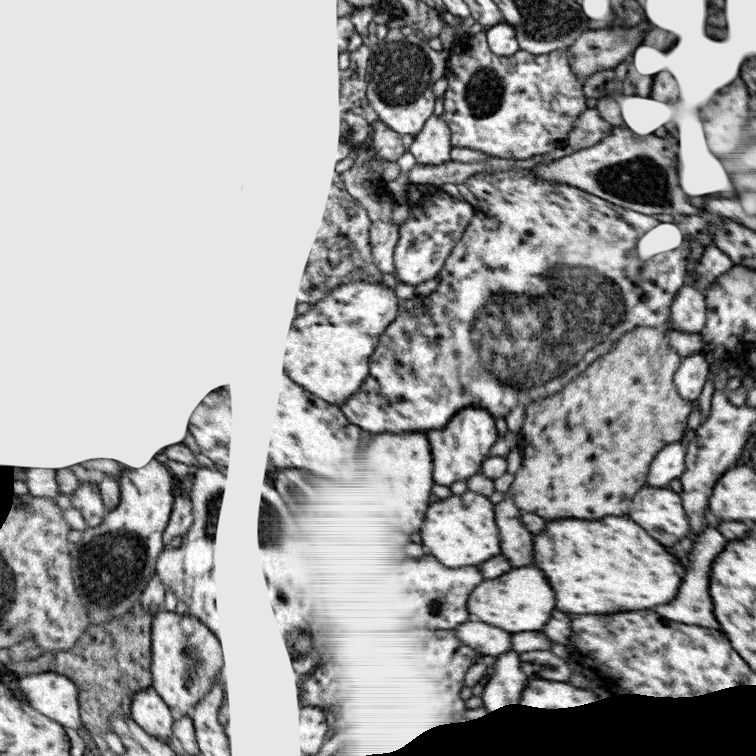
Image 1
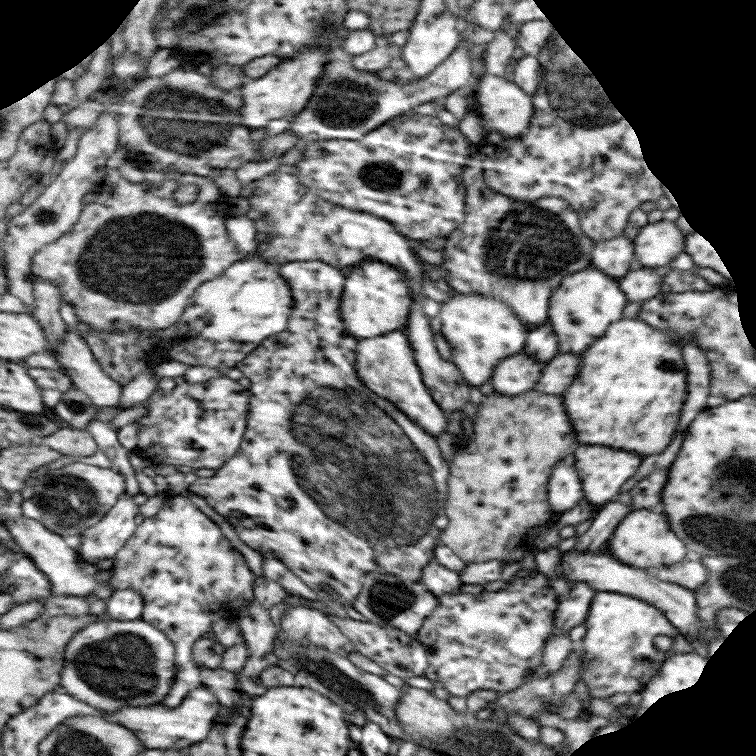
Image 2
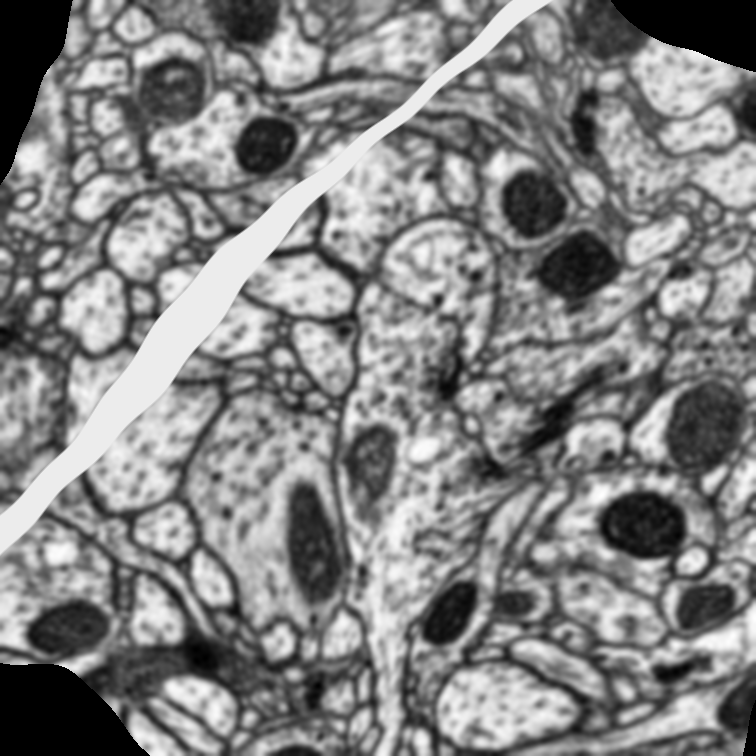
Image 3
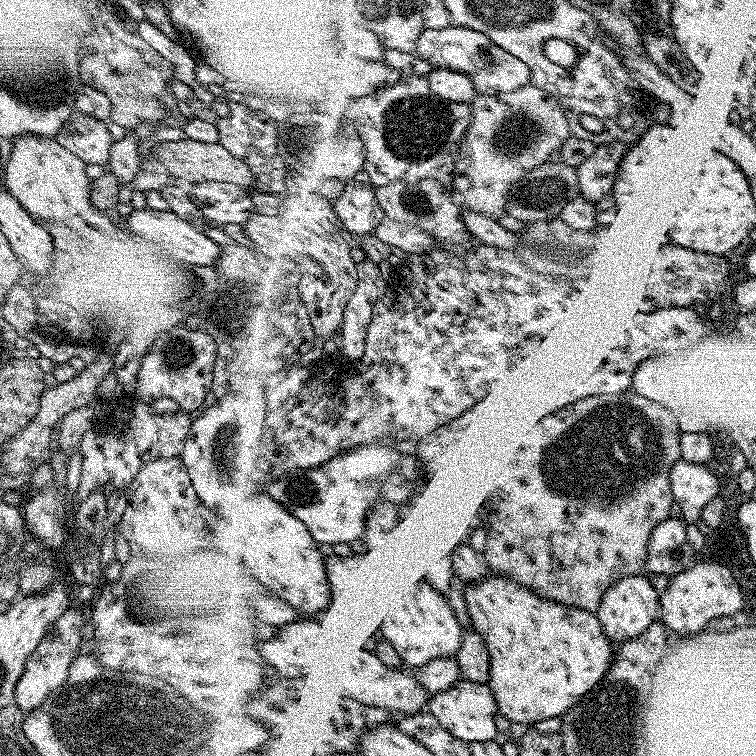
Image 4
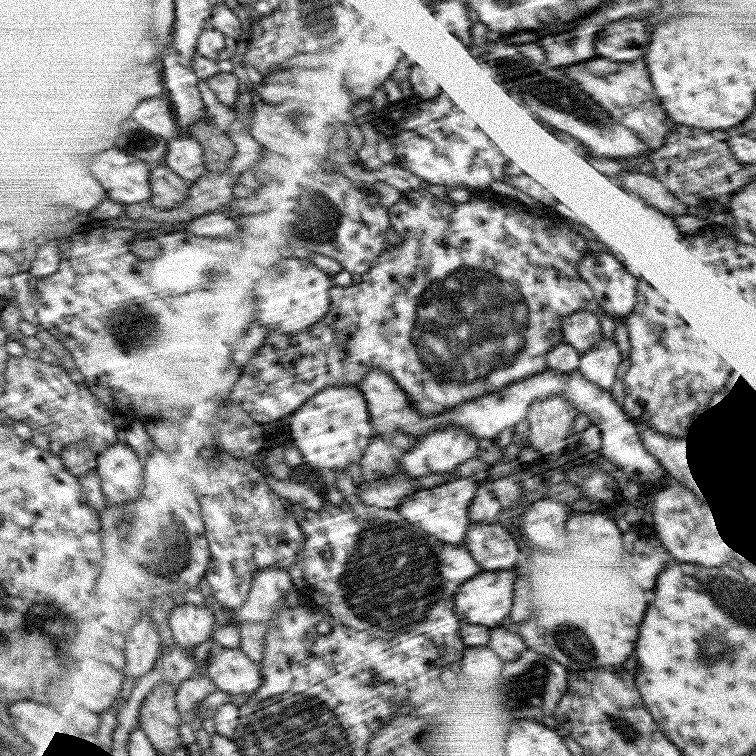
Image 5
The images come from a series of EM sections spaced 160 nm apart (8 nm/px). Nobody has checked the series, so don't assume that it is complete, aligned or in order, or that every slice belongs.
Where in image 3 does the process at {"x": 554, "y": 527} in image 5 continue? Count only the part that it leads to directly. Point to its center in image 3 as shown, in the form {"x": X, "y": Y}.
{"x": 211, "y": 582}

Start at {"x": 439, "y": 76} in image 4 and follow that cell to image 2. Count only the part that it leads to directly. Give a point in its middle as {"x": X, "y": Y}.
{"x": 124, "y": 606}

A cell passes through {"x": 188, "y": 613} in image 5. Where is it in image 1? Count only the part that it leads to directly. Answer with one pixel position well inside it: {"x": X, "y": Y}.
{"x": 184, "y": 660}

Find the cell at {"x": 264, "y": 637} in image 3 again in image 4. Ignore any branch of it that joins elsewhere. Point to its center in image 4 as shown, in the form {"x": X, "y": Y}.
{"x": 695, "y": 488}

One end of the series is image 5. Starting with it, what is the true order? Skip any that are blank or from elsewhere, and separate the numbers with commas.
5, 2, 1, 3, 4

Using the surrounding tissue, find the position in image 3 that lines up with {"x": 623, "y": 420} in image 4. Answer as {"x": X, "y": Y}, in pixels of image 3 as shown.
{"x": 331, "y": 582}

